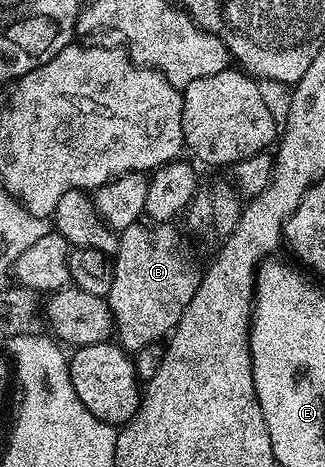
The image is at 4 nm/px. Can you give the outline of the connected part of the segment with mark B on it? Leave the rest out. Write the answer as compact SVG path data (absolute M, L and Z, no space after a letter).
M137 222L119 233L120 245L114 254L112 281L106 293L108 309L112 311L114 336L121 348L129 354L135 354L146 346L163 341L182 318L190 298L200 285L201 265L192 264L186 253L180 252L180 236L168 222L153 226L148 222Z

